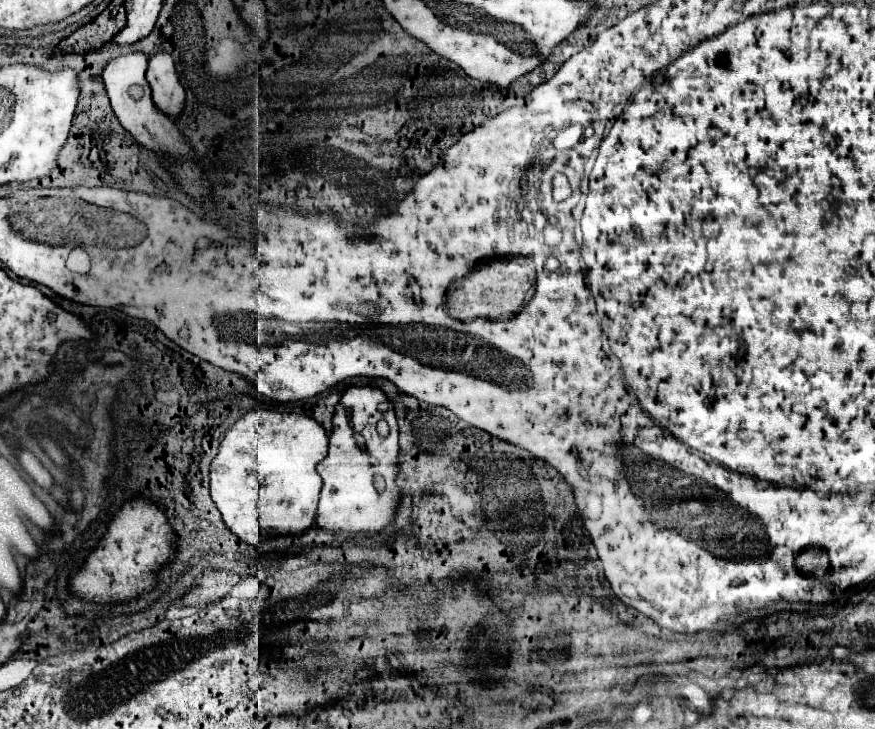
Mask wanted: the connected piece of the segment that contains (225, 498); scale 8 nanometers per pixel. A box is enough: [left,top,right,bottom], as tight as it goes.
[211,408,329,546]

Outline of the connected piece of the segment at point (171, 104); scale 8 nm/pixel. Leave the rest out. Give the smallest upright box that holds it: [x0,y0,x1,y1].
[147,52,185,118]

